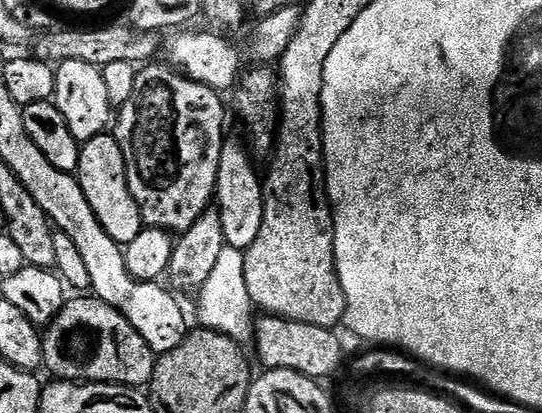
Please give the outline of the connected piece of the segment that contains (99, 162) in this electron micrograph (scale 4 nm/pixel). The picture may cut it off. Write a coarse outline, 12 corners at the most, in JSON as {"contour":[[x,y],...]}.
{"contour":[[115,134],[83,143],[94,217],[126,245],[144,227]]}

